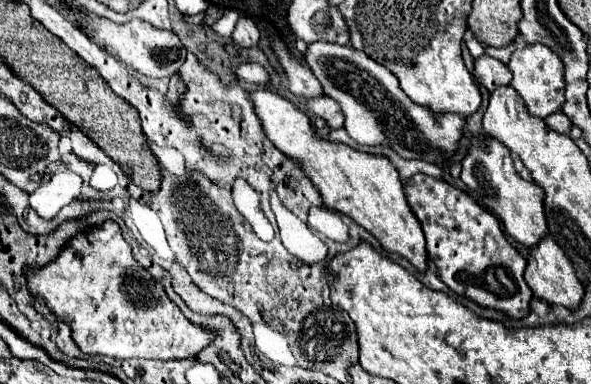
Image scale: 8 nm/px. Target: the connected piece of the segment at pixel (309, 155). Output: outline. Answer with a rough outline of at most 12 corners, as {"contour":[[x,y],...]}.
{"contour":[[235,74],[265,134],[303,164],[325,206],[427,270],[425,236],[385,156],[315,138],[309,118]]}

